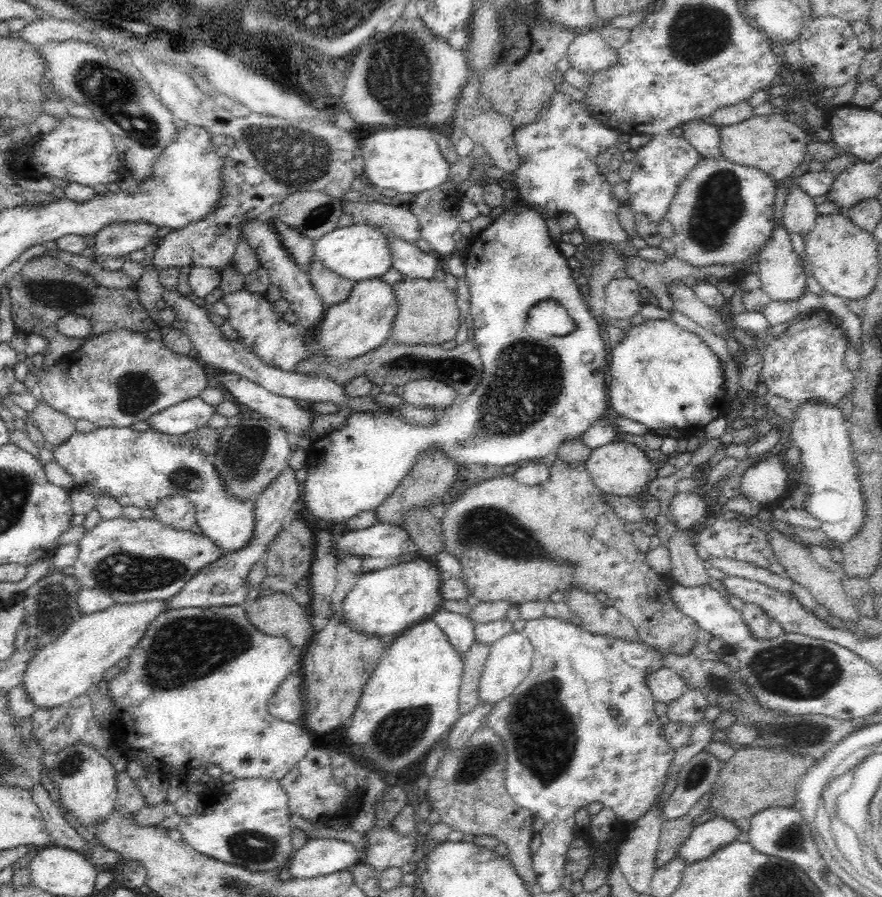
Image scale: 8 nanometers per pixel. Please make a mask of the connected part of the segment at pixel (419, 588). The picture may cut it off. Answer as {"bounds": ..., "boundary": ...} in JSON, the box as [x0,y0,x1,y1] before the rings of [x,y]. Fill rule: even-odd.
{"bounds":[342,556,444,637],"boundary":[[[415,556],[412,561],[394,564],[385,570],[364,573],[344,598],[342,619],[352,629],[378,637],[400,634],[431,619],[444,602],[441,587],[444,575],[430,560]]]}

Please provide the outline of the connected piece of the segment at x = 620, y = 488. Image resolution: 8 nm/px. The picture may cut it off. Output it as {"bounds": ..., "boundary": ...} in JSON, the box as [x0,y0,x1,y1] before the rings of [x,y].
{"bounds":[585,440,655,496],"boundary":[[[614,440],[595,448],[585,462],[586,470],[592,477],[593,483],[605,494],[614,496],[634,496],[647,489],[654,478],[655,467],[644,450],[633,443]]]}

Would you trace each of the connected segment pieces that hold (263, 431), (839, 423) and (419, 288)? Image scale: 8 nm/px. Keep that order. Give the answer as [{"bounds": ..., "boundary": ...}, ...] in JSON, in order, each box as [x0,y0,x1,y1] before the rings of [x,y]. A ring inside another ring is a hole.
[{"bounds":[208,418,292,500],"boundary":[[[268,418],[242,419],[237,426],[228,425],[217,431],[218,450],[208,457],[224,482],[224,490],[240,500],[255,500],[262,490],[276,480],[287,464],[292,450],[286,431]]]},{"bounds":[791,400,866,548],"boundary":[[[808,400],[798,405],[791,428],[791,445],[799,448],[802,471],[798,483],[807,492],[804,508],[814,518],[822,521],[820,530],[825,533],[826,545],[841,548],[862,528],[866,520],[866,503],[862,485],[858,481],[858,466],[851,447],[849,425],[842,410],[834,404]]]},{"bounds":[389,278,460,345],"boundary":[[[403,278],[391,285],[398,303],[397,313],[389,332],[389,337],[394,342],[403,345],[442,345],[455,338],[460,324],[460,311],[456,307],[456,293],[452,293],[444,281]]]}]

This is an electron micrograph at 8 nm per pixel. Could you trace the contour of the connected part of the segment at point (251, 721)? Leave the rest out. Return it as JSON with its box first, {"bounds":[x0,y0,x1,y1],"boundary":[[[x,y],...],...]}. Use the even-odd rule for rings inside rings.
{"bounds":[107,606,312,806],"boundary":[[[216,606],[211,608],[182,608],[182,609],[170,609],[168,612],[162,612],[154,622],[150,622],[150,626],[146,629],[146,632],[144,633],[144,636],[138,641],[138,644],[133,648],[132,653],[130,654],[129,662],[128,664],[117,674],[116,678],[112,678],[108,682],[108,689],[110,689],[110,692],[108,692],[107,698],[110,700],[110,704],[112,704],[112,724],[108,728],[111,732],[111,744],[115,748],[117,748],[121,753],[123,754],[124,758],[127,760],[127,762],[134,762],[135,760],[141,760],[143,764],[150,765],[150,769],[152,769],[152,773],[148,773],[145,777],[142,777],[141,779],[133,779],[135,784],[137,784],[137,787],[142,791],[144,802],[148,806],[152,806],[155,804],[160,804],[160,802],[164,802],[167,800],[167,792],[168,792],[168,784],[170,784],[170,778],[172,776],[176,776],[176,774],[179,774],[179,776],[188,775],[189,772],[192,771],[193,768],[198,768],[199,766],[219,766],[223,772],[228,772],[228,774],[232,774],[234,778],[238,779],[245,779],[245,778],[265,778],[270,780],[279,781],[281,778],[284,778],[288,772],[290,772],[290,768],[292,766],[296,766],[304,756],[306,756],[306,753],[310,748],[312,748],[312,736],[308,734],[306,731],[306,728],[300,724],[299,722],[284,722],[278,718],[274,718],[267,709],[267,706],[269,705],[269,700],[274,696],[276,693],[276,690],[281,686],[282,682],[286,680],[289,674],[292,673],[300,673],[301,668],[301,659],[302,659],[302,651],[297,650],[290,644],[290,641],[287,638],[284,638],[282,636],[270,636],[268,634],[264,634],[262,631],[258,630],[254,625],[252,625],[247,618],[247,615],[245,614],[244,606]]]}

